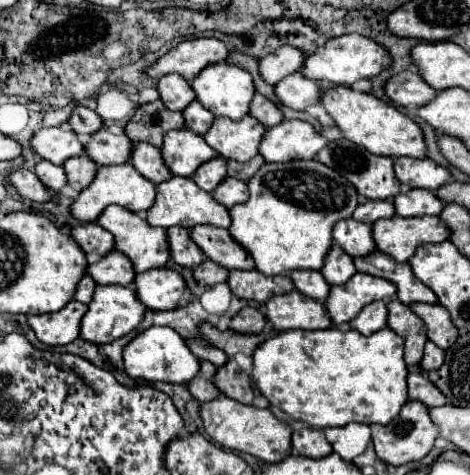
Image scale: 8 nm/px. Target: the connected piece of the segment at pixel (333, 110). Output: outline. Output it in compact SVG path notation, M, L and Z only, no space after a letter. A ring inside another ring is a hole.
M332 87L322 93L320 97L322 107L326 113L332 117L334 125L340 129L342 137L348 141L354 141L356 145L368 149L374 155L386 155L386 157L424 157L426 155L426 145L420 127L394 109L392 105L376 99L370 93L362 91L352 91L348 87Z

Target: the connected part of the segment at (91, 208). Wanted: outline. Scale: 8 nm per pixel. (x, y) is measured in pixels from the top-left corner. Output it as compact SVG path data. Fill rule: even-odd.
M122 163L116 167L98 167L94 181L86 189L82 189L78 199L70 205L70 213L72 213L72 217L76 217L82 223L92 223L98 219L98 215L102 213L102 209L106 205L114 203L132 213L140 213L140 211L150 209L150 205L154 203L154 197L156 197L154 183L150 183L150 181L146 181L146 177L138 175L136 169L132 169L132 165Z

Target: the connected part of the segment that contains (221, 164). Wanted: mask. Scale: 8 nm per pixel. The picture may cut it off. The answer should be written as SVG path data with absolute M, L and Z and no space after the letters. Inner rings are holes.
M214 157L214 159L202 163L202 165L196 169L196 173L194 173L192 179L194 179L194 183L196 183L200 189L212 193L212 191L222 183L222 179L226 179L226 159Z

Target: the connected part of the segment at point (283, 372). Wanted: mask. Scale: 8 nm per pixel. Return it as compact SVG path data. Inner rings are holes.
M330 327L330 329L320 329L320 331L282 331L266 341L262 341L256 349L254 349L254 367L252 367L252 387L258 389L270 403L270 407L278 407L280 411L284 411L286 415L290 415L292 419L296 421L304 421L312 427L320 427L320 429L326 429L326 427L340 427L340 425L348 425L350 421L354 423L364 423L364 425L370 425L370 423L380 423L380 425L388 425L402 409L402 405L408 401L408 391L406 391L406 375L408 375L408 367L404 363L404 341L402 337L398 337L392 329L380 329L378 333L366 337L362 333L358 333L356 329L348 329L348 331L340 331L336 327Z

